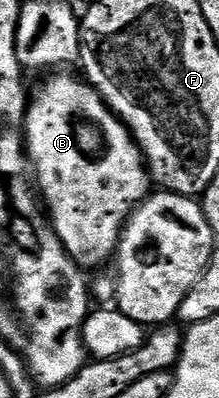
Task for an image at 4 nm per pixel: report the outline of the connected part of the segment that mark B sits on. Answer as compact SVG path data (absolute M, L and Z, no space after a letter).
M69 72L56 74L59 75L47 79L34 94L32 91L28 99L25 145L35 171L35 186L47 207L53 231L78 266L101 266L116 255L129 215L150 197L151 179L133 135L109 109L100 92L80 77L72 78Z

